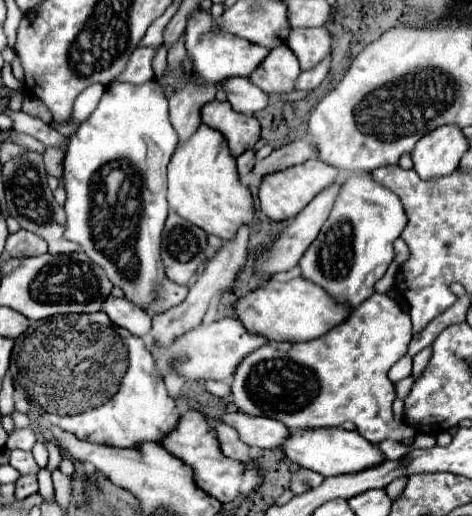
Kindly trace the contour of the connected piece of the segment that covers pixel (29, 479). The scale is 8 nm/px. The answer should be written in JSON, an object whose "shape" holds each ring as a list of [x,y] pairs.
{"shape":[[[24,475],[16,481],[16,499],[26,499],[28,495],[38,491],[38,479],[34,475]]]}

